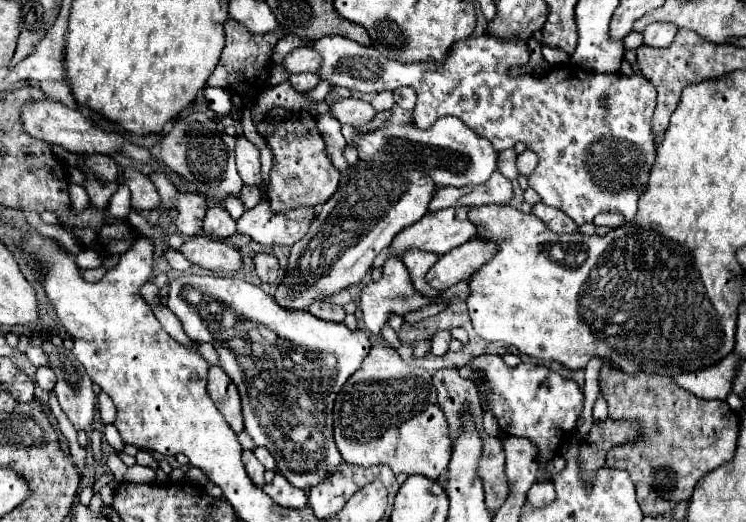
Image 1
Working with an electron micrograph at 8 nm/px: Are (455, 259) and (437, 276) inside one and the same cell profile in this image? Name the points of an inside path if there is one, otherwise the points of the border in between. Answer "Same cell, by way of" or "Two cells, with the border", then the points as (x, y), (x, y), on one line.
Same cell, by way of (447, 269)

